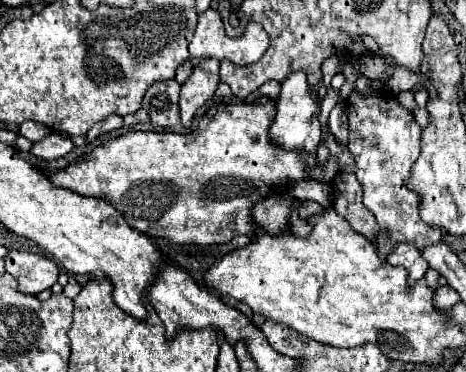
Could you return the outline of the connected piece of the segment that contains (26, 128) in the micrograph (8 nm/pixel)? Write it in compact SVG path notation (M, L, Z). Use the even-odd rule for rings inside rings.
M24 121L20 127L18 127L18 133L22 137L26 137L28 141L36 141L36 139L44 139L46 135L52 133L50 127L42 125L42 123L36 123L36 121Z

